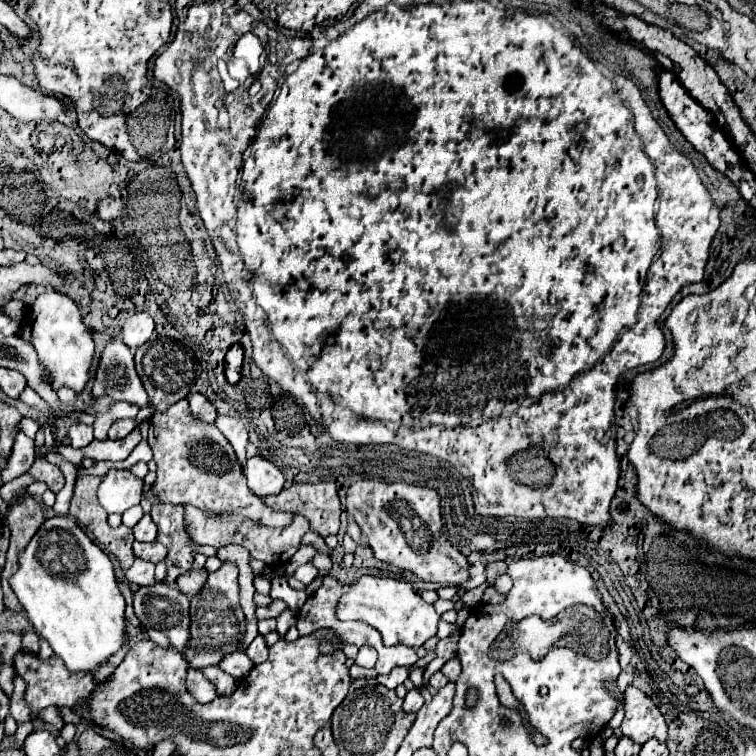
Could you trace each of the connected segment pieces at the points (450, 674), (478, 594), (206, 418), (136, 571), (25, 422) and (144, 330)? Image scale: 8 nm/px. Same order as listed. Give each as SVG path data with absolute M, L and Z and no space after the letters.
M457 657L448 660L441 669L441 672L449 681L455 682L461 673L461 664Z
M484 583L474 589L466 591L465 594L460 598L463 605L468 607L475 606L481 601L482 595L488 586L489 585L487 583Z
M188 394L188 402L190 402L190 410L192 410L192 416L202 420L202 422L208 422L208 424L214 424L216 422L216 408L212 406L212 402L208 402L202 394Z
M136 558L134 564L132 564L132 568L126 572L126 580L130 584L136 584L136 586L152 586L152 584L156 584L154 564Z
M24 417L18 424L19 430L23 431L29 438L35 439L39 425L31 418Z
M140 312L140 314L134 314L130 316L122 330L120 330L120 336L122 336L122 342L136 350L138 346L142 346L144 342L148 342L152 338L152 332L154 332L154 320L150 314L146 312Z

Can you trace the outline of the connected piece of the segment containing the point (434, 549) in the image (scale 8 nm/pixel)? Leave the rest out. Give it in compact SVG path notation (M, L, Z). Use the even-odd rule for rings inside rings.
M362 480L348 488L346 494L346 512L354 516L356 524L362 528L362 534L368 540L368 546L374 552L386 550L392 556L392 564L398 568L414 572L424 582L438 582L438 584L450 584L460 586L464 584L468 576L468 564L466 558L458 554L454 546L444 538L442 534L442 516L440 516L440 496L436 490L422 488L422 486L410 486L406 482L378 482L378 480Z

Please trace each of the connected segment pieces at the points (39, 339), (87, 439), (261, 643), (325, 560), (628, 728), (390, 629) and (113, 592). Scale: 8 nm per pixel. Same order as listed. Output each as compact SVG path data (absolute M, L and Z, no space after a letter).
M48 288L28 308L18 336L34 346L38 354L38 362L40 366L44 366L46 372L44 378L52 382L52 390L72 388L76 394L80 394L86 388L90 380L92 358L94 358L94 340L92 340L92 332L82 322L80 308L72 298L68 298L58 290Z
M74 424L74 426L70 426L68 436L70 436L74 448L82 448L82 446L86 446L86 444L90 444L94 440L94 436L90 432L90 426L86 426L86 424Z
M258 634L258 636L252 640L252 644L248 646L246 654L248 654L248 658L250 658L254 664L260 664L260 662L264 662L264 660L268 658L268 651L269 647L266 646L264 636L262 636L262 634Z
M317 553L311 563L318 569L319 575L327 576L332 568L331 557L328 554Z
M628 686L624 692L624 722L622 734L632 738L638 744L644 744L650 738L660 742L666 740L666 722L656 704L638 688Z
M362 576L358 582L350 584L344 596L338 602L336 616L340 620L362 620L376 628L382 634L386 646L412 646L420 648L428 638L434 638L438 632L438 614L432 604L424 602L408 582L394 578L376 578Z
M68 516L48 518L20 554L20 570L10 578L10 586L16 592L20 604L26 610L38 636L48 640L54 654L64 660L72 672L96 672L112 654L128 644L126 634L126 602L116 586L114 566L110 558L82 532L82 528Z

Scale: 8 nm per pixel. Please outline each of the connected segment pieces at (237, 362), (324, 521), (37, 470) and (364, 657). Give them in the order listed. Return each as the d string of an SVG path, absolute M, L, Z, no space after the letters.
M234 344L226 354L226 368L224 368L226 380L230 384L240 382L240 378L242 378L242 360L244 360L244 350L242 350L240 344Z
M330 482L292 484L290 488L284 488L280 494L268 496L266 504L276 512L304 514L304 518L308 518L310 522L310 530L314 530L322 538L338 534L342 510L336 486Z
M38 458L38 460L30 466L28 474L30 474L36 482L46 482L48 490L52 490L54 494L64 488L64 476L62 476L60 468L54 466L54 464L50 464L50 462L46 462L44 458Z
M362 646L358 656L356 656L356 664L362 668L374 668L376 664L376 650L372 650L372 646Z

